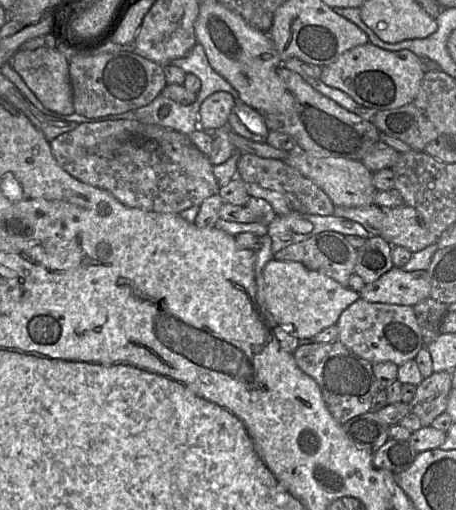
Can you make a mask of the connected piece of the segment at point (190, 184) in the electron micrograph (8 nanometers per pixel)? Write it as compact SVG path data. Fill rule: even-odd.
M107 120L79 124L72 131L63 133L50 142L51 151L59 166L79 181L107 190L120 202L129 207L162 213L181 213L192 206L200 206L208 197L219 194L219 185L213 173L213 165L193 143L181 148L159 147L156 150L144 149L136 141L131 141L140 126L138 120ZM116 138L124 143L113 155L98 156L88 154L88 149L108 139Z

